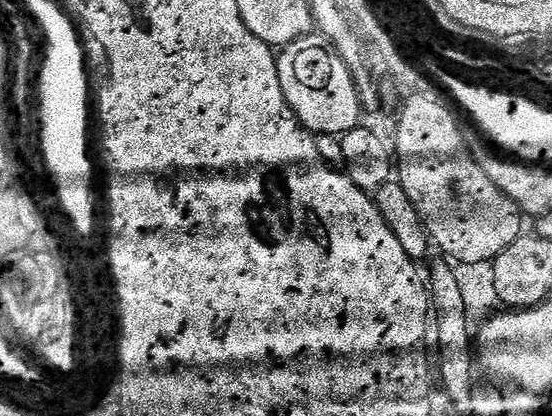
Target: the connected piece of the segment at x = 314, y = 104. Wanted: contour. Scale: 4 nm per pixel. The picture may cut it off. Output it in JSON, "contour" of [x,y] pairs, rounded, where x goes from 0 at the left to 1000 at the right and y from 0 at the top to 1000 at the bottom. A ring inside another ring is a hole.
{"contour":[[[563,82],[545,89],[513,113],[502,137],[514,236],[556,317],[616,332],[658,296],[659,262],[645,226],[638,178],[630,178],[630,159],[623,159],[616,130],[589,87]]]}

